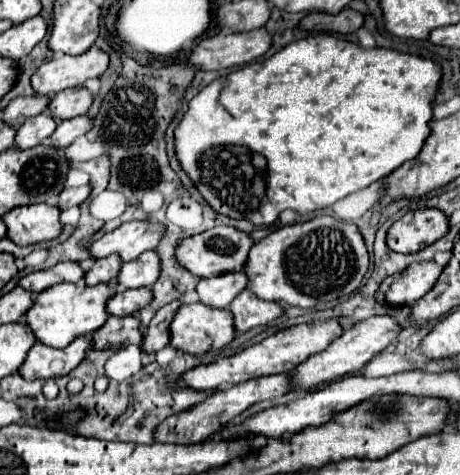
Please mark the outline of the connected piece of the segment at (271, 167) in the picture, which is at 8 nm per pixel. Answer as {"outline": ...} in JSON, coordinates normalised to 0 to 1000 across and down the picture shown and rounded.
{"outline":[[[674,74],[652,86],[635,86],[613,107],[596,112],[591,120],[574,128],[552,128],[543,137],[530,137],[487,162],[474,162],[457,179],[448,179],[409,221],[409,234],[400,238],[396,255],[387,259],[378,288],[383,288],[383,326],[396,347],[396,356],[413,368],[439,415],[483,453],[509,457],[509,461],[539,461],[552,474],[587,474],[600,465],[600,457],[617,440],[639,440],[652,448],[717,436],[730,423],[748,419],[761,406],[774,406],[804,385],[848,368],[857,356],[865,356],[874,343],[900,335],[922,297],[935,284],[935,255],[939,255],[939,221],[948,213],[948,200],[957,196],[957,171],[961,171],[961,141],[926,120],[870,112],[861,103],[791,103],[787,95],[735,82],[726,74]]]}

